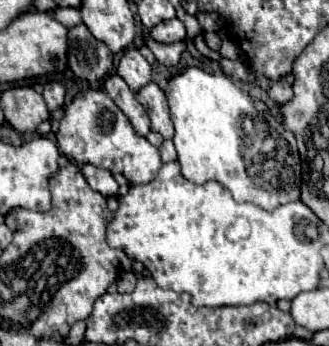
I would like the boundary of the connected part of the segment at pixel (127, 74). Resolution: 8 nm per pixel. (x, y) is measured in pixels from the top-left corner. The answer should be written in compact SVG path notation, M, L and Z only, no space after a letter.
M129 47L123 53L123 57L119 61L119 67L117 67L117 73L119 73L119 77L125 79L125 83L129 85L129 89L133 93L139 93L141 87L145 87L147 83L153 81L151 65L147 63L147 59L135 47Z

